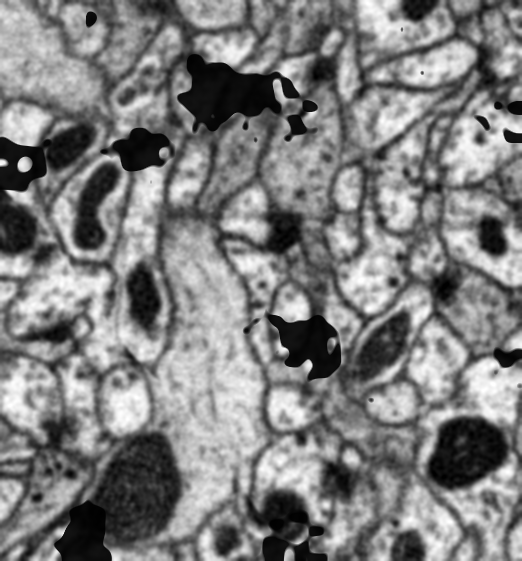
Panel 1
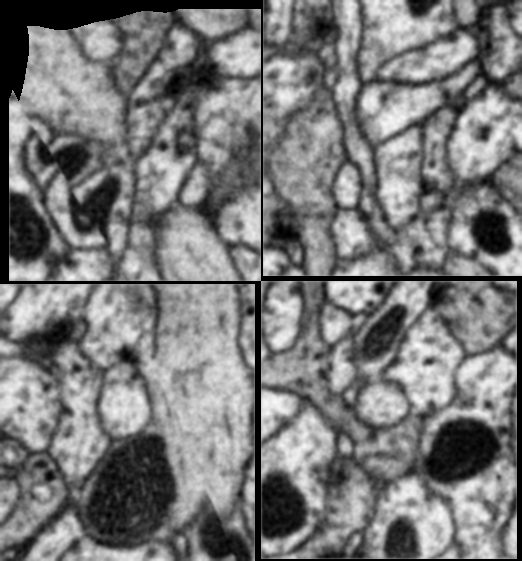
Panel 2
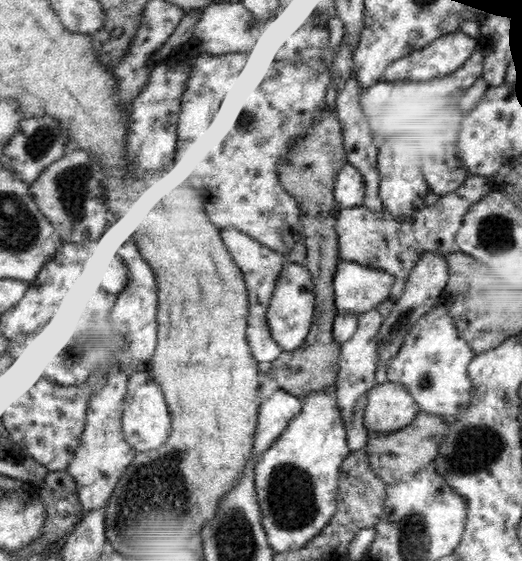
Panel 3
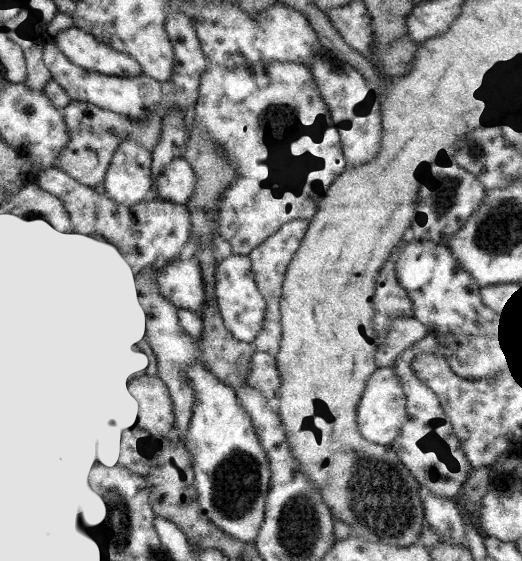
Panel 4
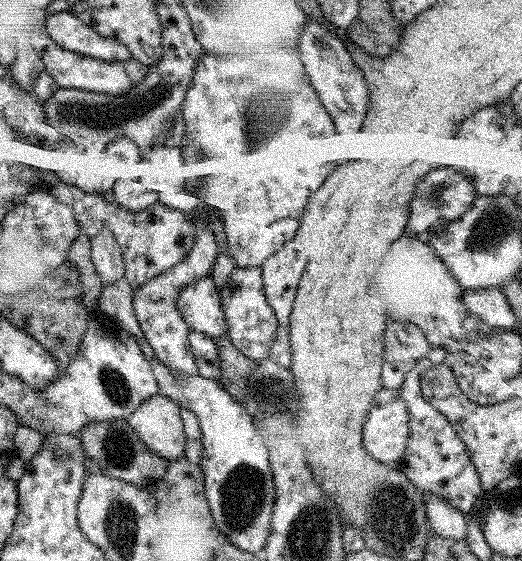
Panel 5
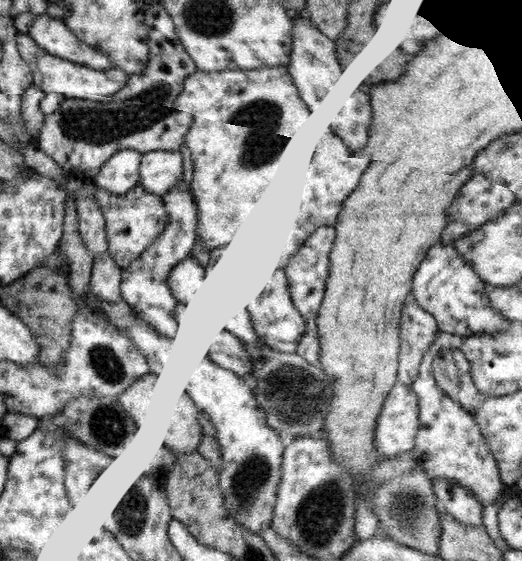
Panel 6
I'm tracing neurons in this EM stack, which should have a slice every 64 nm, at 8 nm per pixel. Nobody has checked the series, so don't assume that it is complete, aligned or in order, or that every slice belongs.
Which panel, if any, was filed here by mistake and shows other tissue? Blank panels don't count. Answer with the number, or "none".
none

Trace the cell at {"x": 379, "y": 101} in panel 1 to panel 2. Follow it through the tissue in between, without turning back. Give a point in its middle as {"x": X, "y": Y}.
{"x": 385, "y": 110}

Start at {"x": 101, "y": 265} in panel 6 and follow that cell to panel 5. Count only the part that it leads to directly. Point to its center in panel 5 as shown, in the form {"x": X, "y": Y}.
{"x": 116, "y": 303}

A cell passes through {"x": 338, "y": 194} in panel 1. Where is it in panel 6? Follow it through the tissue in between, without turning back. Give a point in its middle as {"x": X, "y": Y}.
{"x": 159, "y": 172}

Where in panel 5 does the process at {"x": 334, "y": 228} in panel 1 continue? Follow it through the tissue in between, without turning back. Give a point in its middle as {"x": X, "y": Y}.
{"x": 151, "y": 241}

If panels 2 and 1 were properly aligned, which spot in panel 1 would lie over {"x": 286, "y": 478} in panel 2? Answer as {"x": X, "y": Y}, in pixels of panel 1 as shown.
{"x": 293, "y": 479}

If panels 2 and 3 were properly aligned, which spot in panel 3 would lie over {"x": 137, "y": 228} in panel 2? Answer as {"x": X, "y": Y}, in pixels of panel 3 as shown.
{"x": 117, "y": 204}

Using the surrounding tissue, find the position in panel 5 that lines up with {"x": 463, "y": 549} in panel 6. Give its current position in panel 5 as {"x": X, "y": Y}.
{"x": 443, "y": 553}

